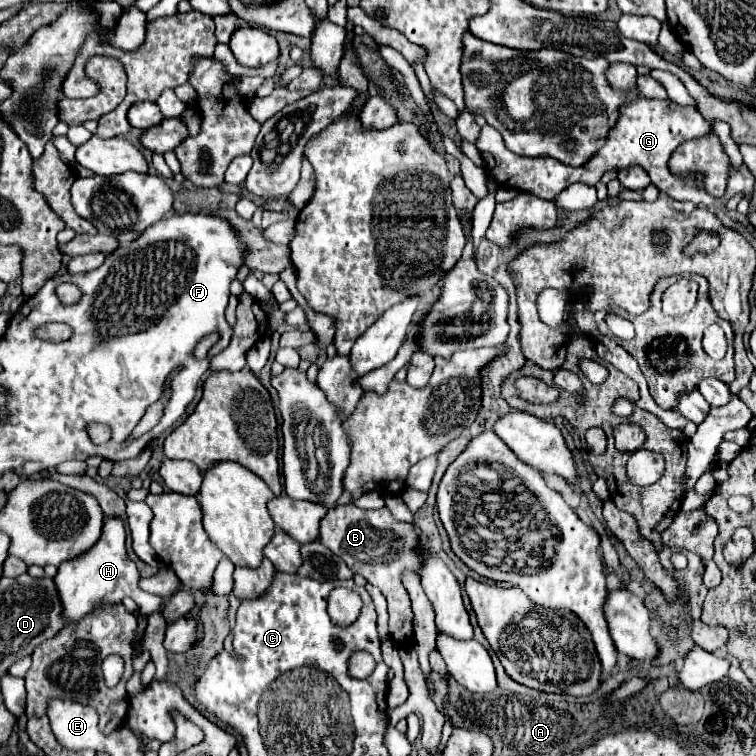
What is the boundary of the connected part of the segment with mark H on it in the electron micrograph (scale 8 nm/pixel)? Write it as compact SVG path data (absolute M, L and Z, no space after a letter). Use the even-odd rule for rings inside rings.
M104 516L104 530L102 536L98 538L96 546L92 546L92 550L86 550L84 554L62 562L62 566L58 568L58 574L54 578L62 604L64 604L64 622L78 622L82 616L86 616L88 612L92 612L94 608L104 604L104 598L112 598L112 602L122 602L122 598L130 596L136 604L138 604L138 612L142 616L148 616L156 610L162 608L162 598L142 592L138 588L138 568L136 564L128 558L126 554L126 530L124 530L124 522L118 516Z

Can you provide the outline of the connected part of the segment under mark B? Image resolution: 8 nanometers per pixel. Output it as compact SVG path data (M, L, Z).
M354 504L336 506L328 510L320 524L320 542L330 548L336 556L344 558L354 574L362 574L372 586L376 586L388 600L390 632L400 644L412 640L412 608L408 592L402 586L402 570L420 572L420 558L412 554L418 542L414 526L394 520L390 510L360 510Z

